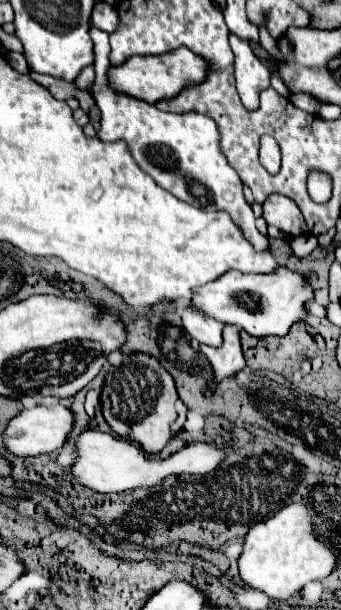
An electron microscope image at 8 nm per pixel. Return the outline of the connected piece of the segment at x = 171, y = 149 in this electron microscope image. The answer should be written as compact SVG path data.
M93 26L90 27L89 33L94 41L94 57L96 57L94 61L96 81L92 85L92 93L96 99L96 105L102 111L98 137L102 141L120 141L120 139L126 141L134 161L160 187L164 187L174 197L198 209L228 211L256 251L268 249L268 237L258 233L254 225L254 213L242 195L242 181L238 173L232 171L232 167L228 165L220 149L220 133L216 123L208 115L164 113L150 103L144 103L124 93L114 93L108 87L108 79L106 79L106 71L110 67L109 34Z

